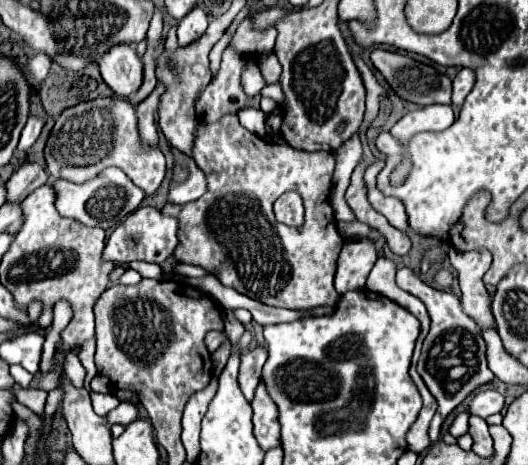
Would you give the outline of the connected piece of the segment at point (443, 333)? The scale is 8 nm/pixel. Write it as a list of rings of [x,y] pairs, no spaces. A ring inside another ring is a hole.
[[[404,267],[404,269],[398,269],[398,275],[396,275],[396,283],[400,285],[400,289],[412,293],[414,297],[418,297],[426,309],[428,309],[428,315],[432,319],[430,323],[430,331],[424,339],[424,345],[422,345],[422,355],[418,359],[418,373],[420,377],[424,379],[426,387],[430,389],[432,397],[436,399],[438,403],[438,409],[436,409],[436,415],[430,423],[430,441],[438,441],[440,437],[440,425],[442,421],[446,419],[448,413],[452,413],[452,409],[456,409],[470,391],[474,391],[476,387],[488,383],[494,379],[494,373],[488,369],[488,363],[486,363],[486,343],[480,335],[480,329],[476,325],[476,321],[472,321],[472,317],[468,317],[462,307],[460,307],[460,301],[456,295],[452,295],[450,291],[438,291],[430,285],[426,285],[412,269]]]

